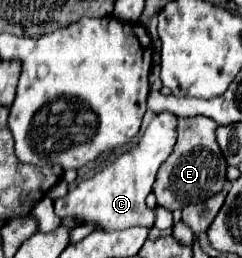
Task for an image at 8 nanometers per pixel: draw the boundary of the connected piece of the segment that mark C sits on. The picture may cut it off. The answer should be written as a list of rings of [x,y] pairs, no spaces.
[[[164,111],[152,119],[140,143],[118,157],[112,165],[96,173],[92,179],[78,183],[68,195],[54,201],[54,211],[58,217],[72,217],[84,225],[94,225],[96,231],[128,229],[134,225],[152,227],[154,213],[146,207],[146,197],[152,191],[158,167],[170,155],[176,143],[176,115]]]

